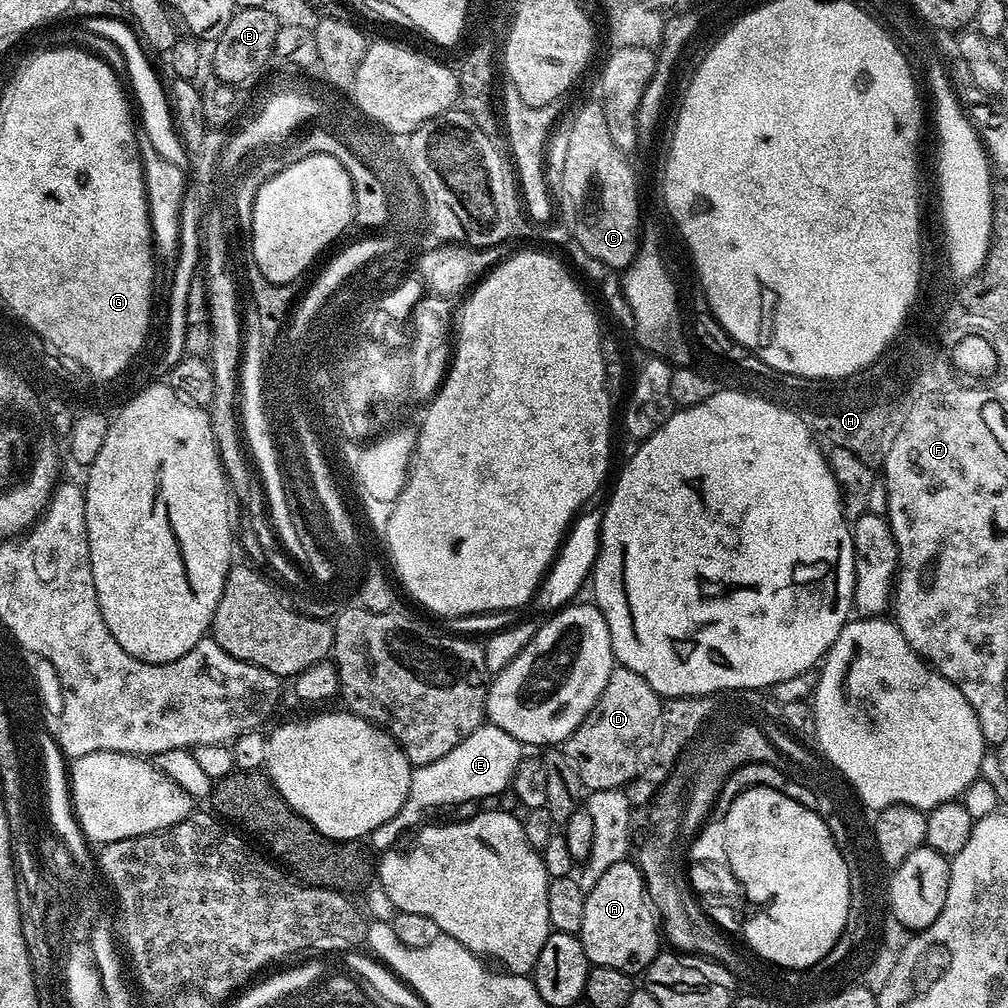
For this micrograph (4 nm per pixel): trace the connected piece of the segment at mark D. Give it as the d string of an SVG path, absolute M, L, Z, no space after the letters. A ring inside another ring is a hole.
M623 666L613 667L599 702L562 745L564 757L574 766L581 785L597 792L624 788L635 781L641 747L657 735L661 709L662 698L646 678Z

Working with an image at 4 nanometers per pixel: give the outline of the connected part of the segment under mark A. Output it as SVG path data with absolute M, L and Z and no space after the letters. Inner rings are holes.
M631 859L610 866L610 870L606 870L602 878L598 878L596 885L587 889L584 901L586 910L582 914L582 926L578 935L586 950L589 965L614 967L629 974L643 973L662 950L662 936L658 931L656 910L652 906L652 901L648 899L648 888L644 885L644 876L640 873L639 867Z

